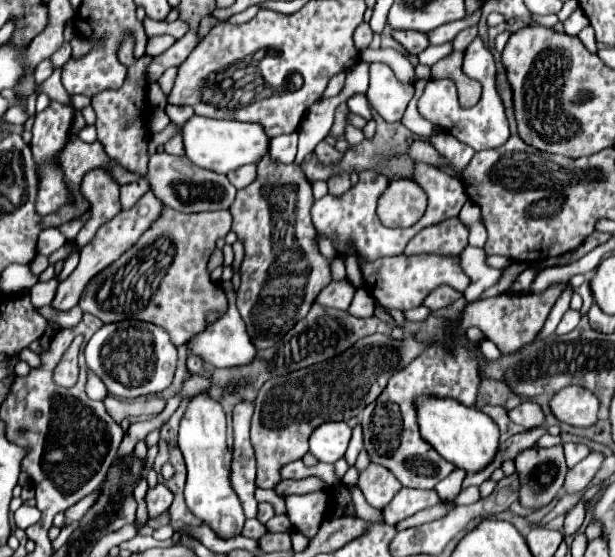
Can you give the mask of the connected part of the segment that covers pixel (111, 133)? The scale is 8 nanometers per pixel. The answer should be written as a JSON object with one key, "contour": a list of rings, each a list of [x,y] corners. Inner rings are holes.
{"contour":[[[142,56],[142,58],[134,58],[130,64],[126,64],[128,76],[122,88],[118,90],[104,90],[100,94],[96,94],[92,98],[92,108],[96,110],[98,122],[96,122],[96,130],[98,130],[98,142],[104,146],[106,154],[114,160],[118,160],[124,168],[138,172],[138,174],[146,174],[146,162],[148,162],[148,126],[144,126],[144,118],[142,114],[146,112],[146,66],[150,64],[150,56]]]}

